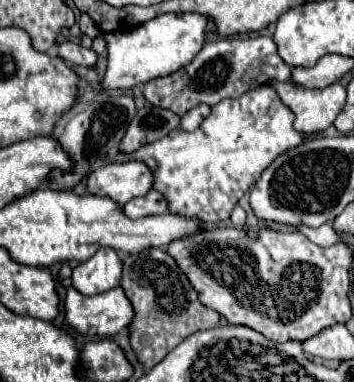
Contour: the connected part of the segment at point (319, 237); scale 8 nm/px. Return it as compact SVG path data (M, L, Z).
M326 223L326 225L322 225L322 227L318 227L318 229L312 229L312 227L308 227L308 225L296 225L296 229L298 229L300 233L304 233L310 241L318 243L318 245L332 245L332 243L338 241L338 235L336 235L336 231L332 229L332 223Z

